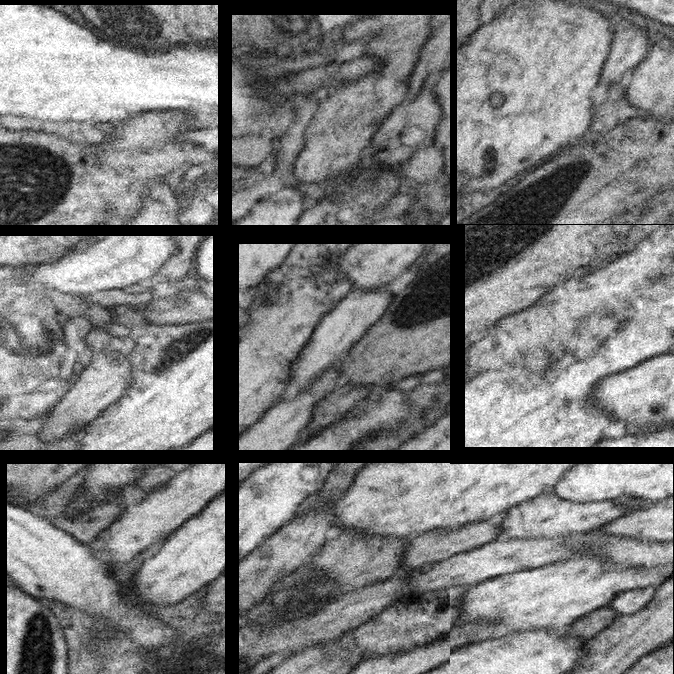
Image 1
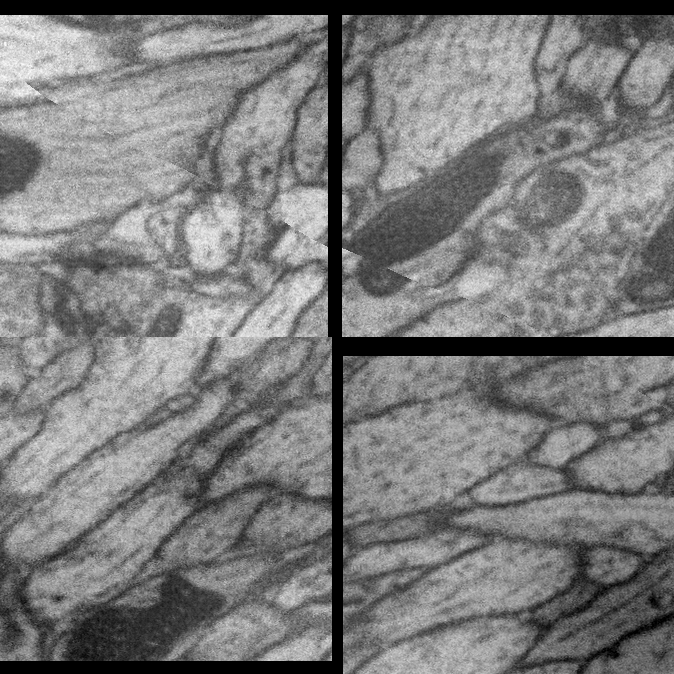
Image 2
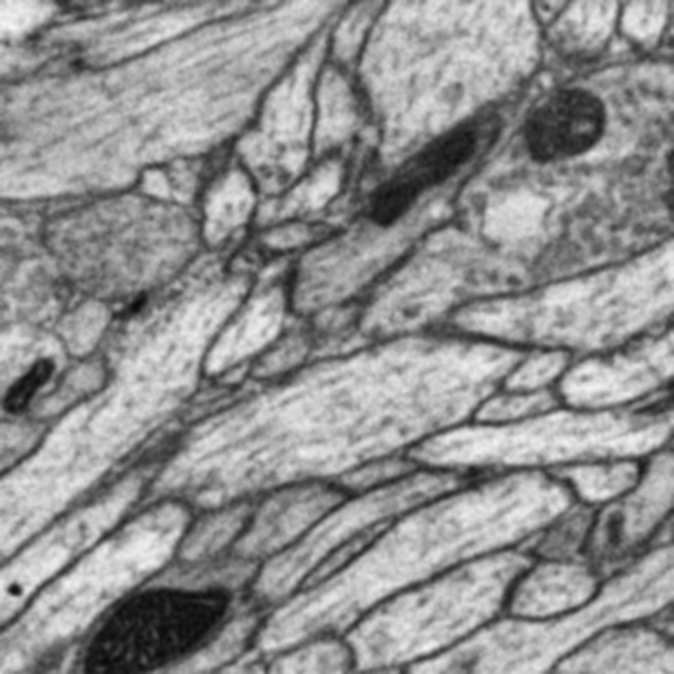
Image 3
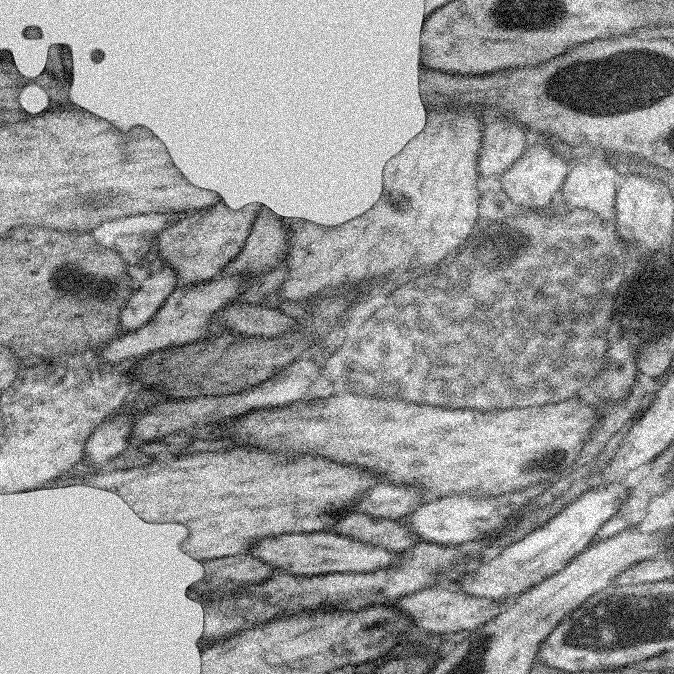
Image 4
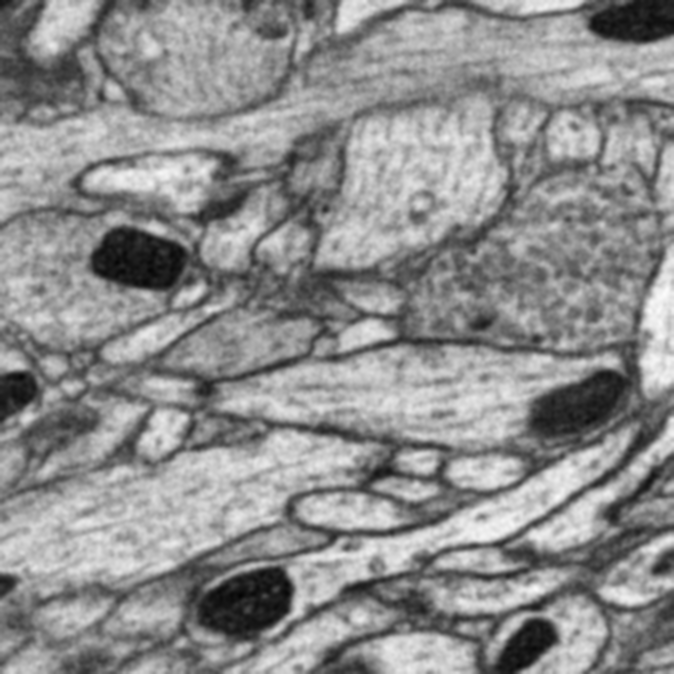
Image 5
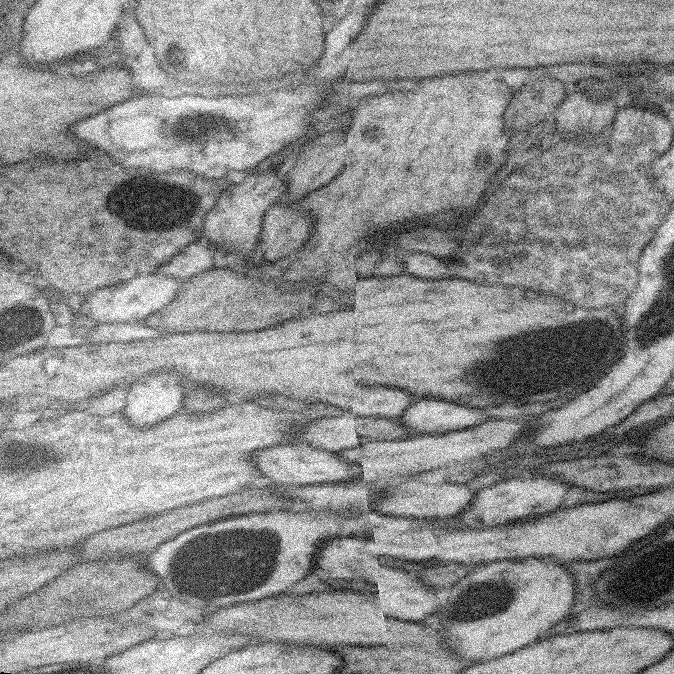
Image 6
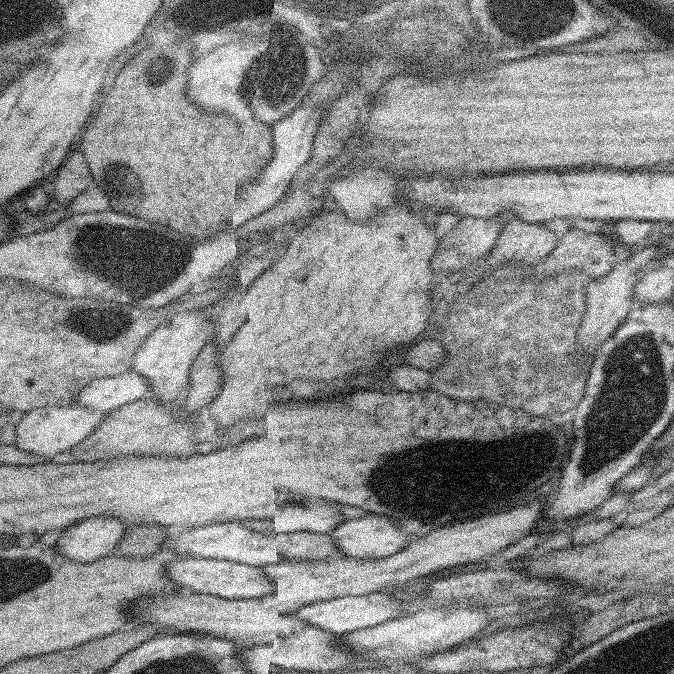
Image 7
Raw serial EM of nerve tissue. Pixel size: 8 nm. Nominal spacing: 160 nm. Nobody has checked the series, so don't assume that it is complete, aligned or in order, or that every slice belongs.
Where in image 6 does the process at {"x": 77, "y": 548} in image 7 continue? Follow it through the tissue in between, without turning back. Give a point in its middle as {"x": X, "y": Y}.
{"x": 153, "y": 399}

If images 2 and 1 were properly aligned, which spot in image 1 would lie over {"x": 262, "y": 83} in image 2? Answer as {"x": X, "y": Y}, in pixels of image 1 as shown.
{"x": 324, "y": 132}

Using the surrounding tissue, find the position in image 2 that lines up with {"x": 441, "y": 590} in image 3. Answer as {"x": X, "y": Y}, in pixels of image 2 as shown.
{"x": 404, "y": 668}

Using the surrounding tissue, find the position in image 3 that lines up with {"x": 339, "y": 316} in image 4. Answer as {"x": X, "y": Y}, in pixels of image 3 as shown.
{"x": 414, "y": 217}

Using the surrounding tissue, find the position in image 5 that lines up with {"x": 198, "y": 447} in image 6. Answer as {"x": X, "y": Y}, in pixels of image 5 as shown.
{"x": 196, "y": 498}

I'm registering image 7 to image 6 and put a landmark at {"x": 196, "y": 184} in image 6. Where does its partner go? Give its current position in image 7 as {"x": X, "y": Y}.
{"x": 144, "y": 302}

